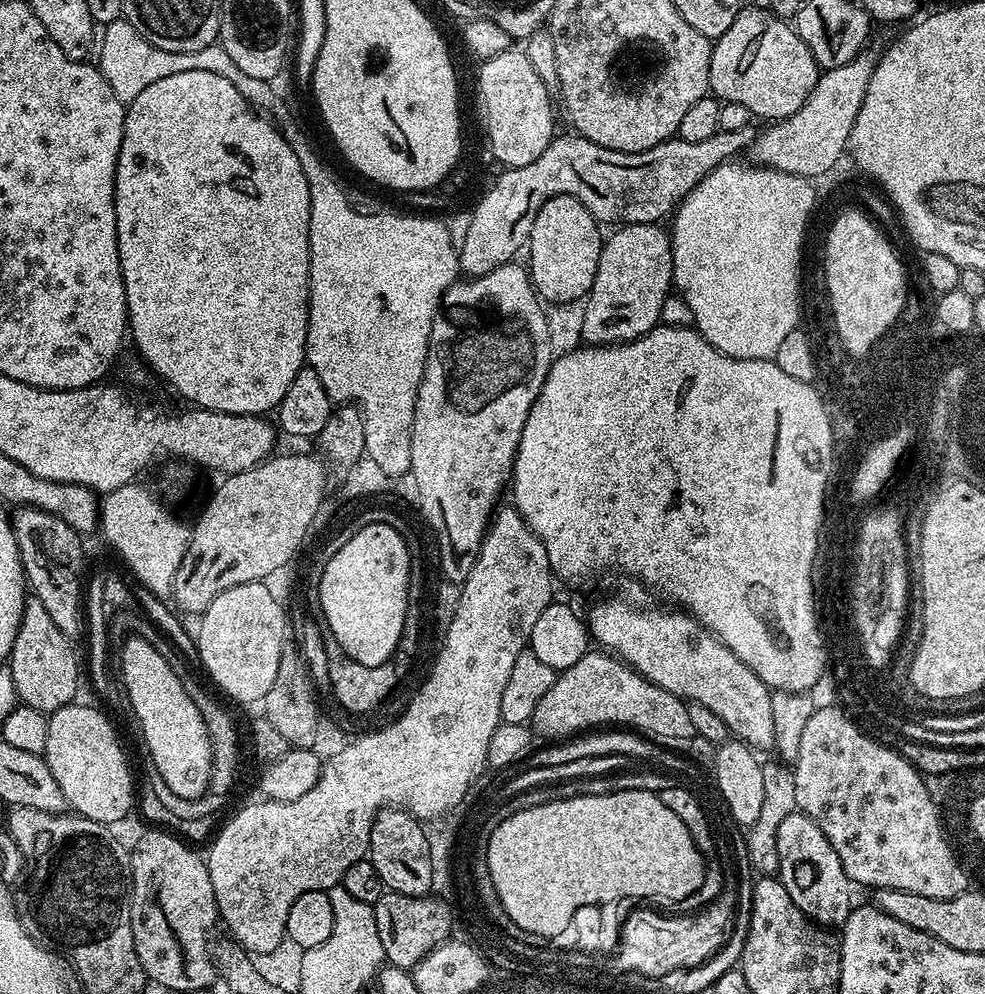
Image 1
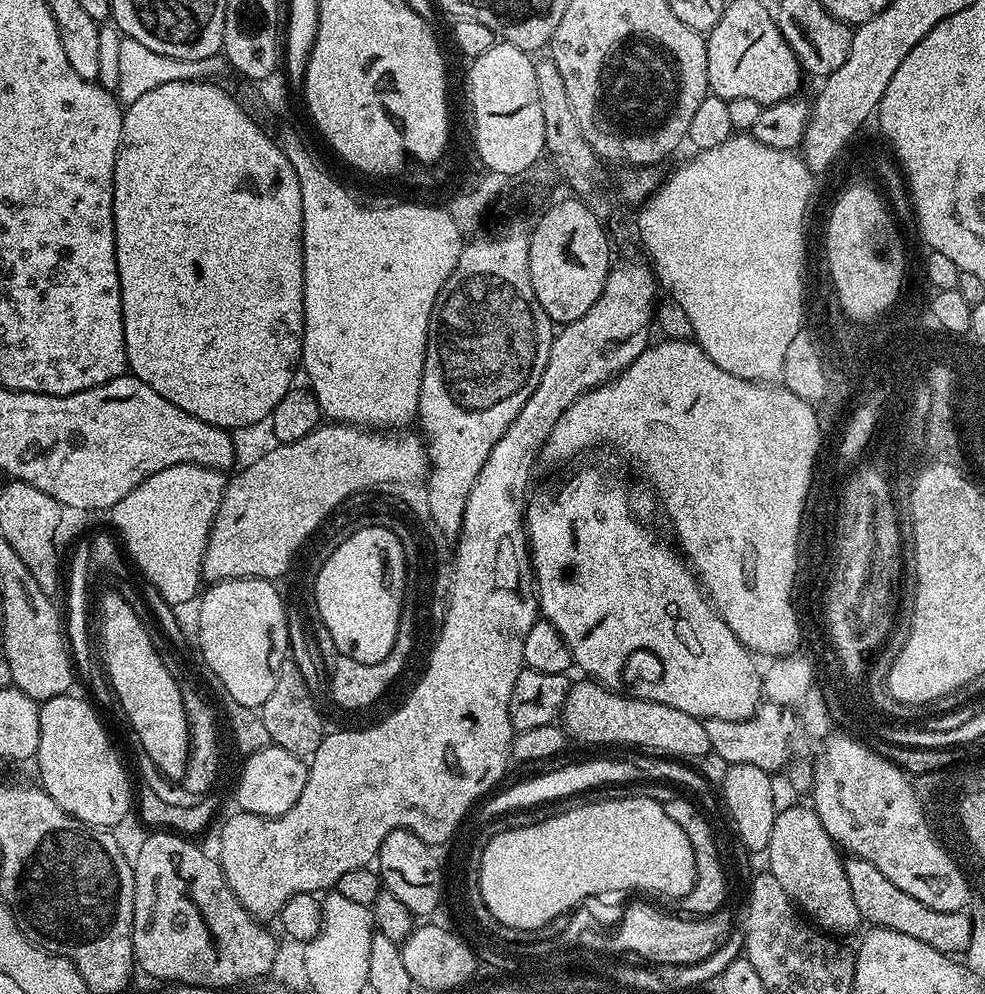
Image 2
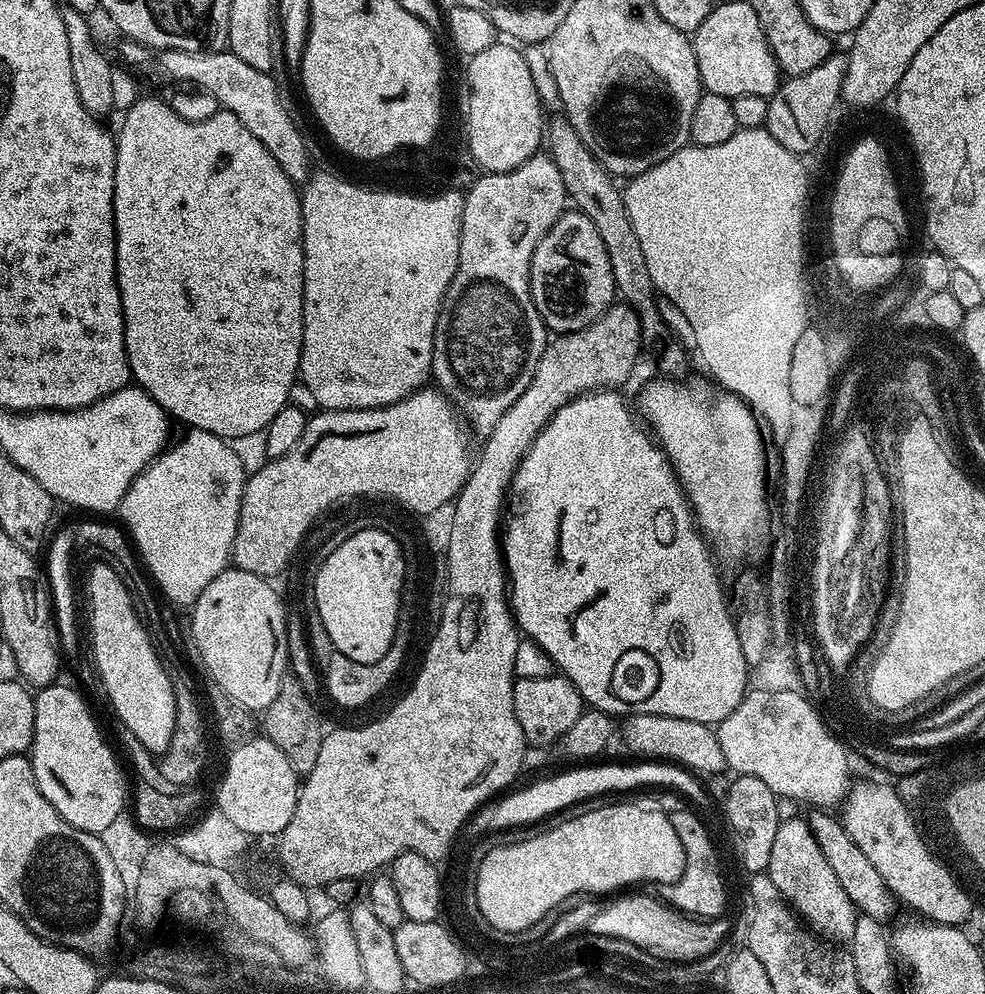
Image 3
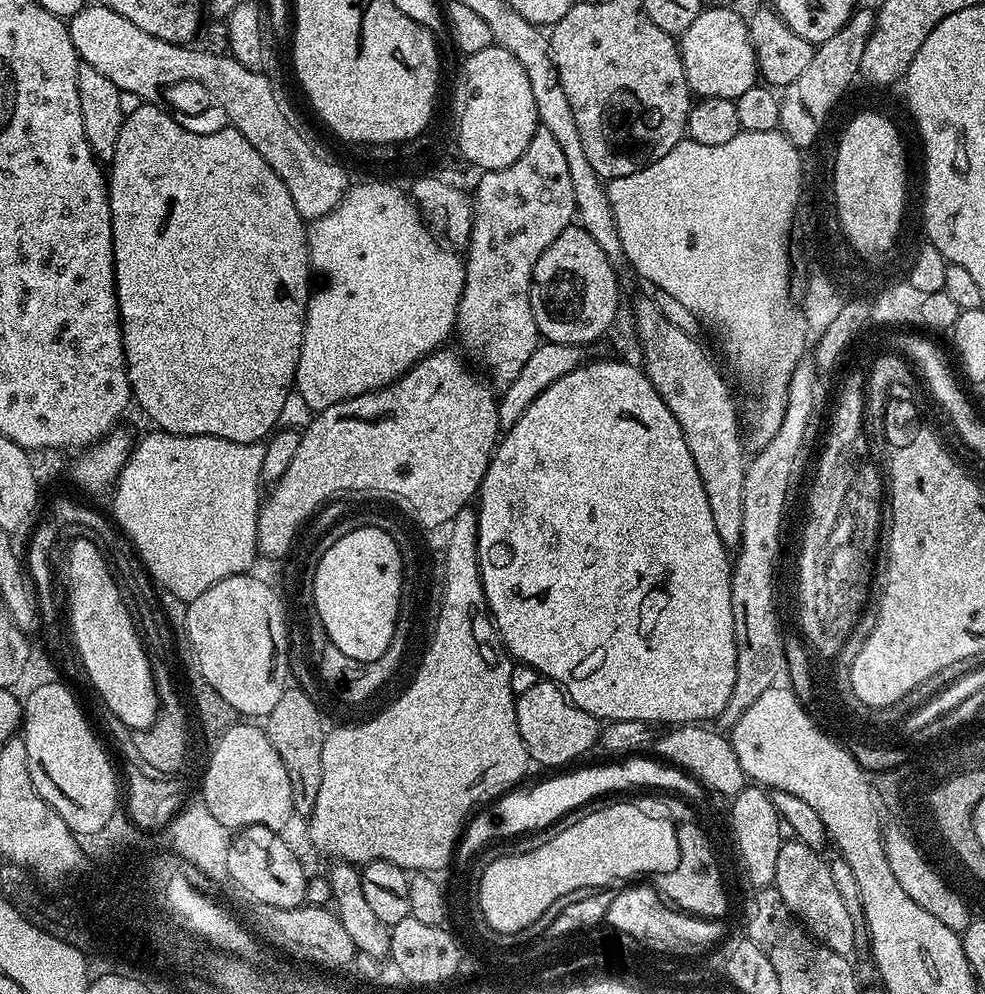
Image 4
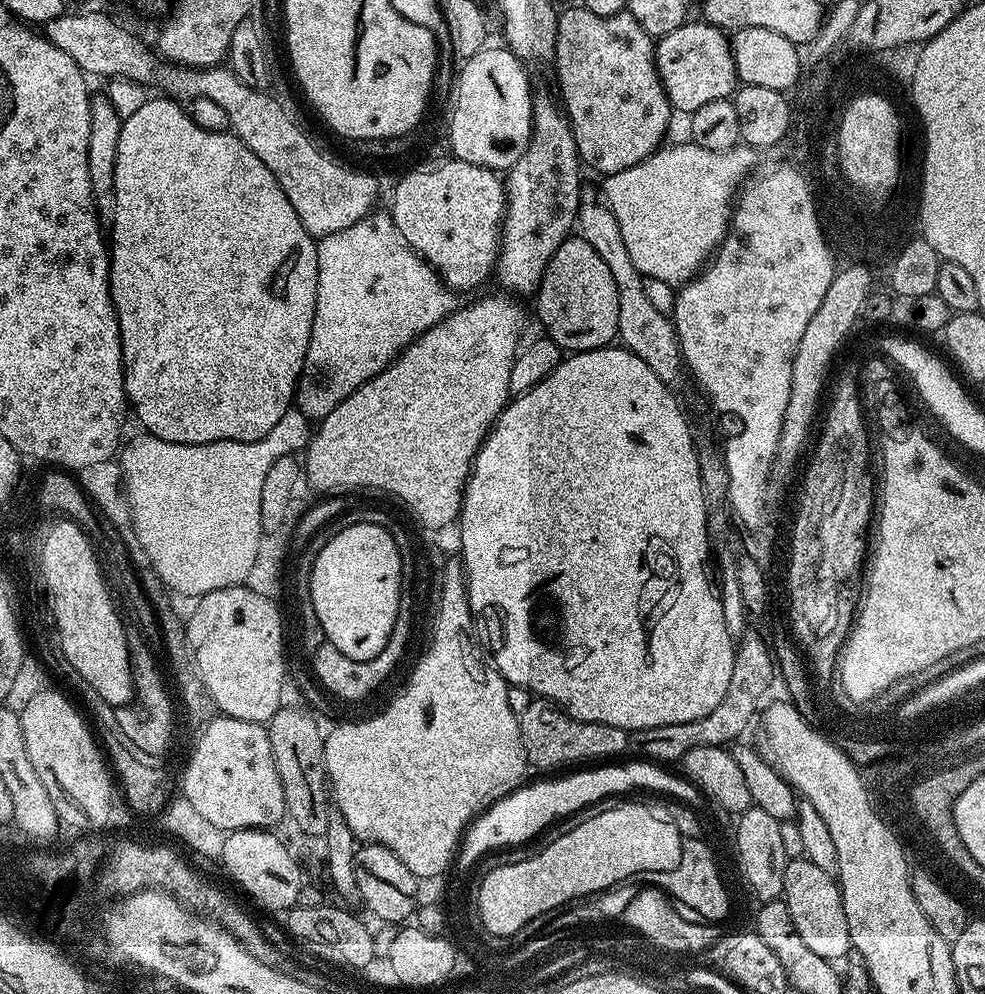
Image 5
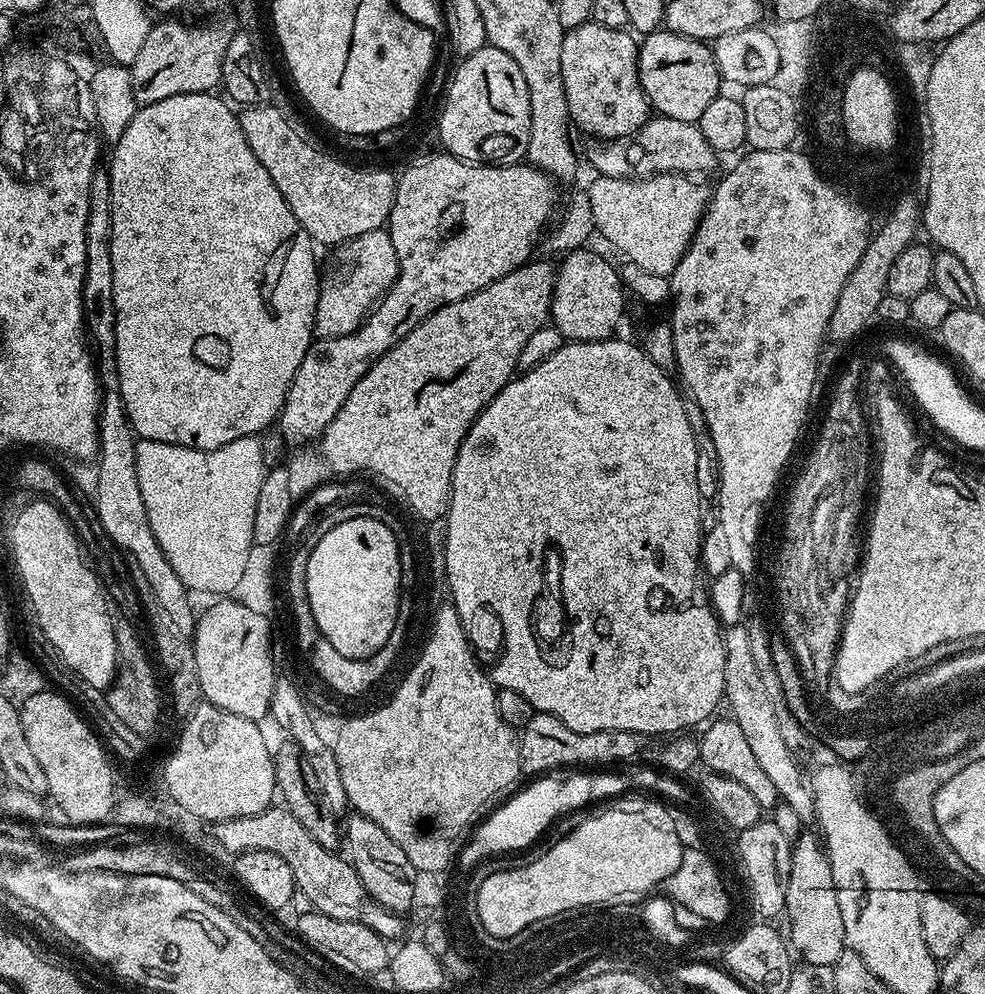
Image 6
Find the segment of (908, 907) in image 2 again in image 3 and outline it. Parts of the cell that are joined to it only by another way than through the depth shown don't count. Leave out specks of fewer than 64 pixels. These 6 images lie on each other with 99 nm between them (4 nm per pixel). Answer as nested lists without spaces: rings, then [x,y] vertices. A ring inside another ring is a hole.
[[[812,810],[809,813],[806,819],[814,834],[814,840],[821,847],[822,854],[825,855],[826,862],[830,865],[830,870],[834,870],[834,874],[838,877],[842,890],[846,890],[850,902],[854,902],[860,914],[869,915],[870,918],[881,922],[888,922],[888,919],[895,914],[896,908],[898,909],[898,901],[886,886],[886,882],[882,882],[882,874],[874,870],[870,858],[866,858],[866,854],[862,854],[862,850],[854,846],[850,834],[846,834],[843,819],[828,810]]]

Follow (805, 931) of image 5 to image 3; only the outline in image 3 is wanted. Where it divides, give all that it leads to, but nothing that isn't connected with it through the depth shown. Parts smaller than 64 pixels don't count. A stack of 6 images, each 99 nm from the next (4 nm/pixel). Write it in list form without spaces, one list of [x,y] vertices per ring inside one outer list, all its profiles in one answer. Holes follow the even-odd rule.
[[[781,819],[778,835],[774,837],[774,846],[770,850],[770,862],[766,874],[778,886],[793,912],[817,937],[837,946],[844,946],[854,938],[855,922],[858,915],[854,902],[846,890],[842,890],[834,870],[830,870],[821,847],[814,840],[807,819]]]

